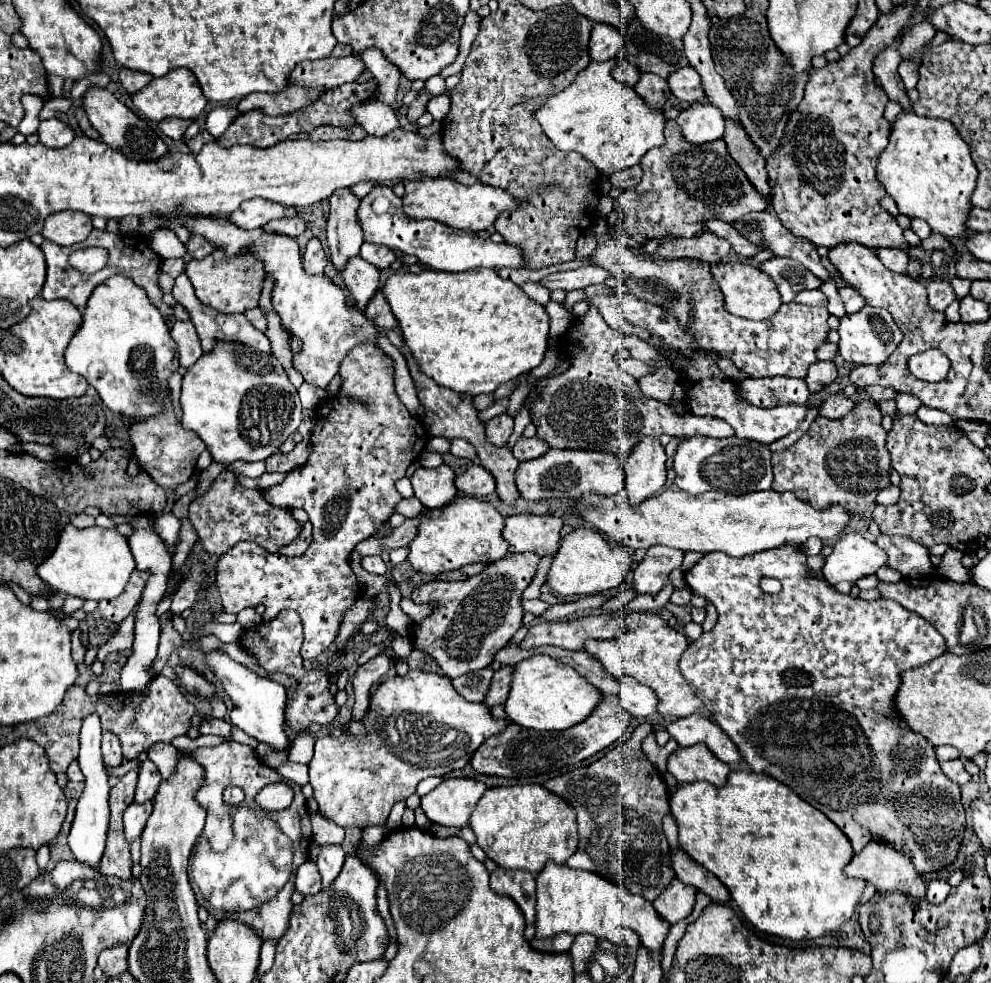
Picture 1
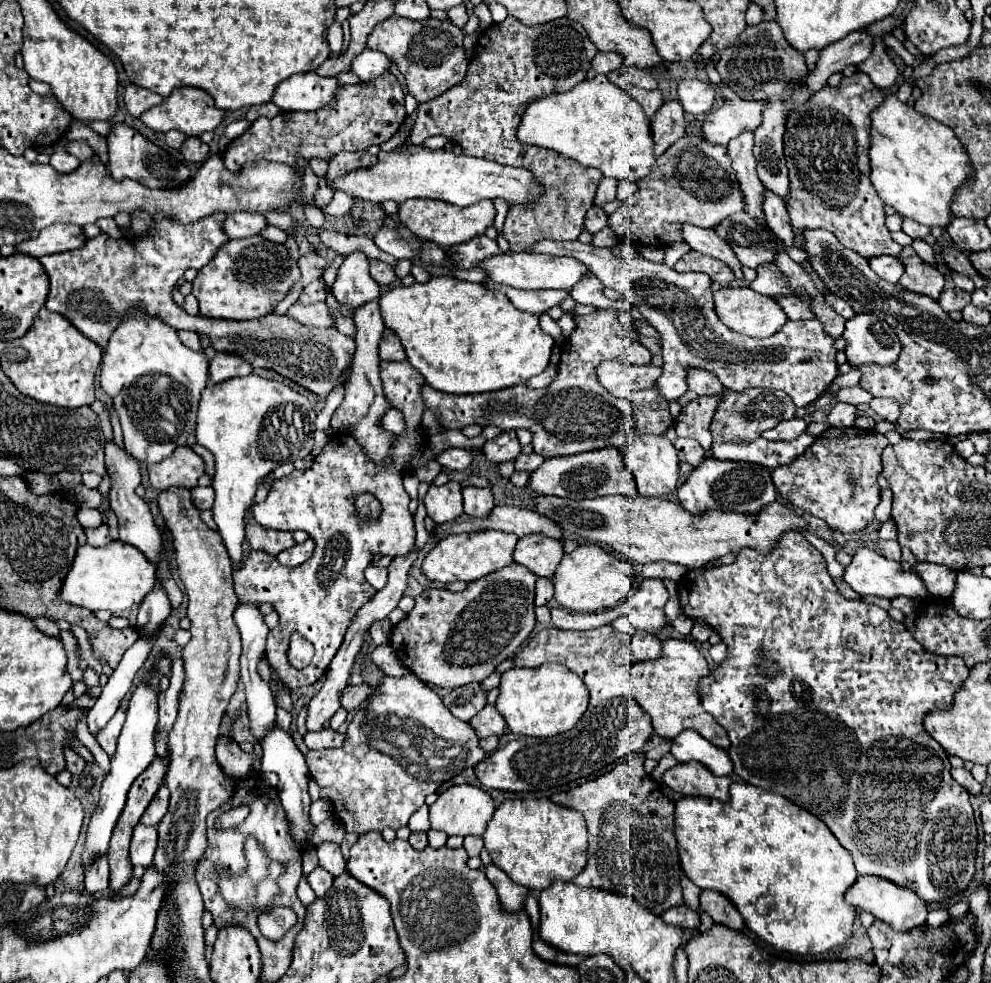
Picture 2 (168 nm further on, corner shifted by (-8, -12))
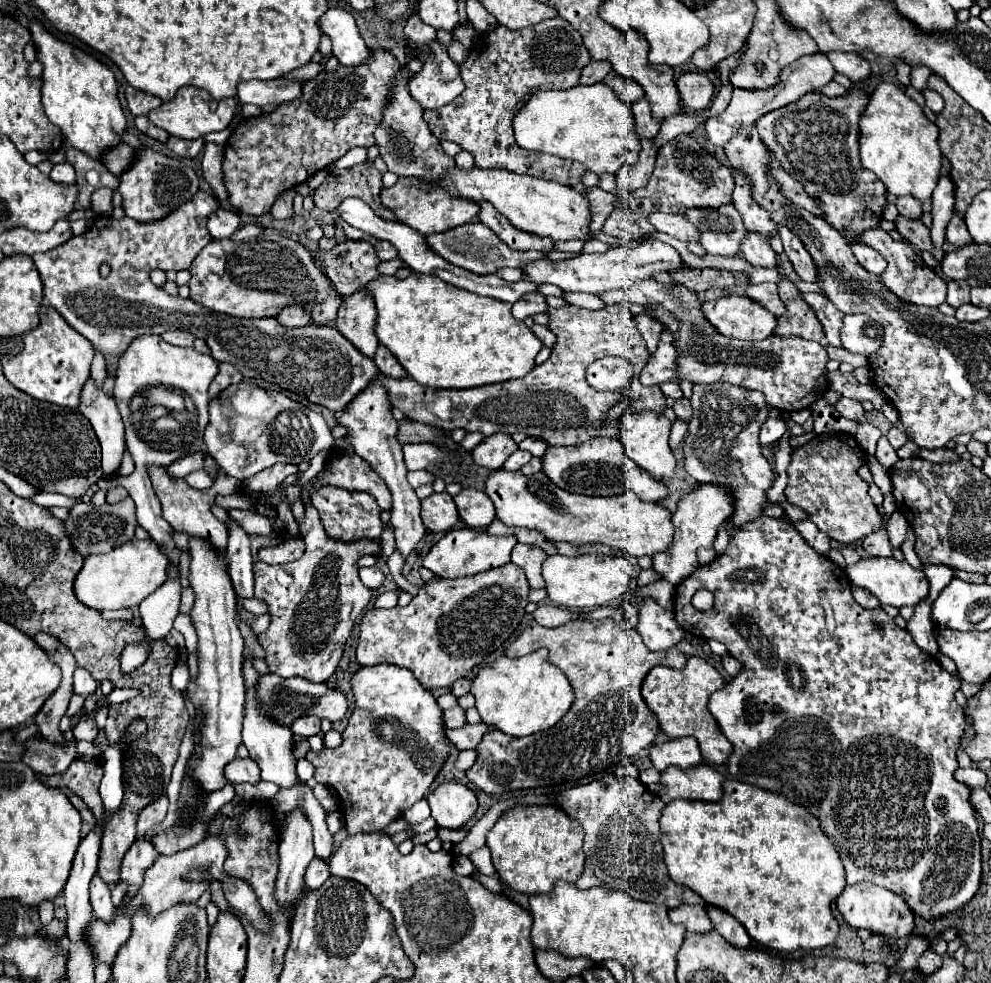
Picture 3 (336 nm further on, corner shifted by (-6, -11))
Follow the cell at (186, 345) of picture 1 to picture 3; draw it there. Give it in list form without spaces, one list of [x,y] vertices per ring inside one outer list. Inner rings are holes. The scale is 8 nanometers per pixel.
[[[176,329],[176,331],[166,331],[166,333],[162,335],[162,339],[164,339],[166,343],[178,345],[178,347],[192,347],[192,343],[194,343],[194,335],[192,335],[192,333],[186,333],[186,331],[180,331],[180,329]]]

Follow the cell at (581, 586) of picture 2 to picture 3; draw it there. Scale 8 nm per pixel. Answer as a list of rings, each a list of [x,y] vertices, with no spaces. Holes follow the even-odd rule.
[[[550,555],[542,565],[542,577],[546,581],[546,591],[552,603],[568,607],[568,609],[594,609],[602,605],[610,605],[622,599],[628,593],[633,567],[624,557],[612,555],[580,555],[580,557],[564,557]]]

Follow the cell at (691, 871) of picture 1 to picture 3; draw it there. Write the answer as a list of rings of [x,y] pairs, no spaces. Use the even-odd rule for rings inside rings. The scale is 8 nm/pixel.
[[[706,907],[710,921],[714,923],[714,929],[734,947],[750,947],[750,935],[746,933],[746,929],[742,929],[742,925],[738,921],[734,921],[734,917],[730,917],[726,911],[716,909],[716,907]]]

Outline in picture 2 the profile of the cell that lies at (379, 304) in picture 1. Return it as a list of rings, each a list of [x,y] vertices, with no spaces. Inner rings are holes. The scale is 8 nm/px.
[[[384,330],[380,340],[380,358],[382,360],[404,360],[404,348],[400,346],[400,338],[392,334],[392,330]]]

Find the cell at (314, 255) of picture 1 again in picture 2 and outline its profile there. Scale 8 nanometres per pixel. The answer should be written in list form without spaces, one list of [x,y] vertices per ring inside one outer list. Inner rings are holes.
[[[316,278],[314,282],[310,282],[302,294],[300,294],[300,304],[312,304],[312,302],[324,302],[326,300],[326,290],[324,290],[324,278]]]

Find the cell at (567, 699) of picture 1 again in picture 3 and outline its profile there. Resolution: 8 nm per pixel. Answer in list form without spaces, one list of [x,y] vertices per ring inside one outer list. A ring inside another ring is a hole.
[[[546,649],[534,651],[520,659],[510,659],[506,655],[494,659],[472,679],[470,693],[476,699],[476,709],[482,721],[512,737],[524,737],[550,729],[566,715],[574,701],[570,681],[548,661]]]

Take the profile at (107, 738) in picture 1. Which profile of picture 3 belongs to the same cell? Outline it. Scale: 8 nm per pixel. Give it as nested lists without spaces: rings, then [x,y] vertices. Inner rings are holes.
[[[92,719],[80,721],[76,727],[72,727],[72,731],[74,731],[74,737],[78,741],[94,741],[96,735],[98,735],[98,727],[96,727],[96,723]]]

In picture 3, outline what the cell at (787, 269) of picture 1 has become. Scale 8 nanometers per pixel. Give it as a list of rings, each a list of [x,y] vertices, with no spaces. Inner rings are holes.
[[[746,233],[740,249],[742,249],[742,257],[748,263],[752,263],[754,267],[772,267],[770,253],[774,253],[774,251],[772,251],[770,243],[766,239],[762,239],[760,233]]]

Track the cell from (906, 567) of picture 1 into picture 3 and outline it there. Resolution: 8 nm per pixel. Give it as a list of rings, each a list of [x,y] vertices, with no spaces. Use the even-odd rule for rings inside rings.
[[[878,531],[878,533],[872,533],[870,537],[866,537],[862,541],[862,547],[870,557],[890,557],[892,555],[892,545],[884,531],[882,533]]]

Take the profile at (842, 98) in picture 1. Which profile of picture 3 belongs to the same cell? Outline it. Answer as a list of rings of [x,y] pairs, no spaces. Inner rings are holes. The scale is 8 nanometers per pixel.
[[[850,89],[846,95],[834,97],[834,99],[822,93],[810,93],[806,97],[800,97],[800,101],[794,101],[782,109],[766,113],[754,123],[754,127],[760,133],[760,141],[778,159],[782,169],[788,175],[792,175],[796,181],[800,181],[806,193],[818,201],[818,205],[822,207],[826,215],[826,221],[838,231],[848,229],[846,241],[850,245],[858,243],[856,235],[860,231],[874,229],[880,225],[880,215],[886,207],[886,187],[882,185],[882,181],[878,181],[874,173],[862,167],[860,157],[858,157],[858,131],[860,131],[858,119],[860,119],[862,109],[866,107],[866,101],[868,101],[868,95],[860,89]]]

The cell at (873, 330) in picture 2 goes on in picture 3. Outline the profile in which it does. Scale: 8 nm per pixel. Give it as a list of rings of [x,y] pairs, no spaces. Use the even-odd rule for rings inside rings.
[[[844,315],[842,319],[842,347],[850,353],[862,353],[870,357],[882,345],[882,327],[868,315]]]

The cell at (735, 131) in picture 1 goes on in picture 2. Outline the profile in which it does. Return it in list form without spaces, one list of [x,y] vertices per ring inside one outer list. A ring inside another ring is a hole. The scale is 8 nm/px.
[[[764,190],[762,214],[764,214],[768,228],[780,238],[780,242],[784,242],[784,246],[792,246],[794,232],[792,232],[790,218],[788,218],[788,212],[786,212],[782,198],[776,198],[776,194],[772,194],[770,190]]]

